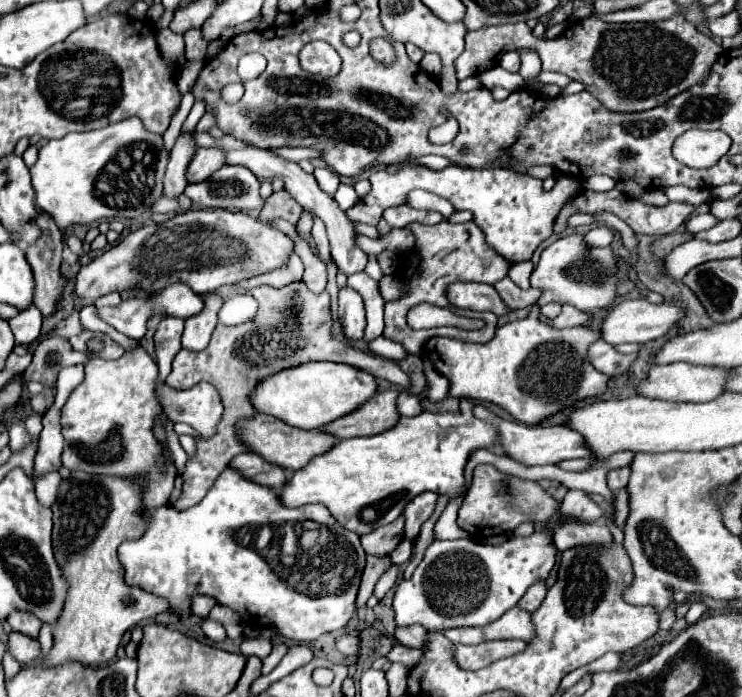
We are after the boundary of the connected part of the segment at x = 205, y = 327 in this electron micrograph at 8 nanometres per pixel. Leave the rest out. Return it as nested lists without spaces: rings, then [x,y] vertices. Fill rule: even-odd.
[[[211,295],[205,299],[203,313],[185,319],[183,331],[183,347],[187,349],[203,349],[209,343],[209,337],[217,325],[217,311],[221,305],[221,297]]]

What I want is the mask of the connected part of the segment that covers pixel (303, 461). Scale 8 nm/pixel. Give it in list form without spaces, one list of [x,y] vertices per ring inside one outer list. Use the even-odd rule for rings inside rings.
[[[257,413],[251,419],[239,421],[239,435],[241,435],[243,443],[251,447],[251,451],[261,455],[269,463],[281,465],[283,469],[291,469],[291,471],[303,469],[313,457],[317,457],[317,453],[327,453],[327,449],[331,449],[337,443],[337,439],[327,431],[295,429],[295,427],[279,421],[277,417],[267,417],[265,413]],[[331,437],[333,437],[333,441],[331,441]]]

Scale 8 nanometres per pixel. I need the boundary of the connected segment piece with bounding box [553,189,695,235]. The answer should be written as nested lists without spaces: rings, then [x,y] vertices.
[[[611,189],[611,191],[605,191],[605,193],[595,193],[595,191],[581,191],[573,201],[565,204],[557,219],[555,220],[553,231],[554,233],[561,233],[567,227],[568,218],[574,213],[594,214],[599,211],[609,211],[609,213],[615,213],[619,219],[623,219],[637,235],[665,235],[665,233],[673,233],[675,229],[679,229],[687,219],[689,215],[695,211],[695,205],[689,205],[689,203],[667,203],[663,207],[655,207],[655,205],[647,205],[643,201],[637,201],[637,199],[631,199],[627,197],[625,193],[617,191],[617,189]]]

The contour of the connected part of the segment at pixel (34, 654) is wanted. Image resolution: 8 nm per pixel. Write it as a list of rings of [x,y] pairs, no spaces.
[[[13,631],[13,633],[9,633],[9,653],[19,663],[33,663],[41,657],[41,647],[35,639]]]

